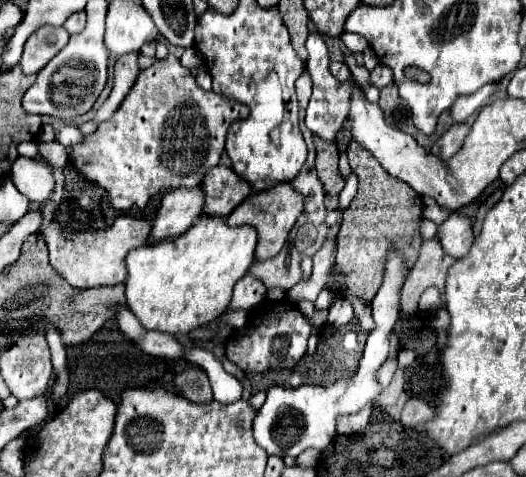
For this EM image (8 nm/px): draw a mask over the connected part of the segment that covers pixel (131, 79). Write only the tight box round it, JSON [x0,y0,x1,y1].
[95,52,141,120]

